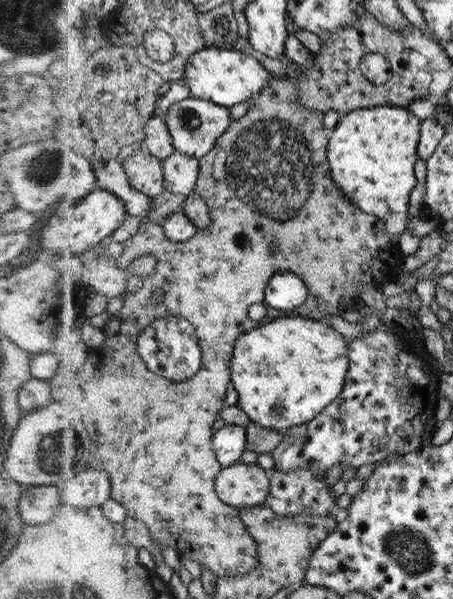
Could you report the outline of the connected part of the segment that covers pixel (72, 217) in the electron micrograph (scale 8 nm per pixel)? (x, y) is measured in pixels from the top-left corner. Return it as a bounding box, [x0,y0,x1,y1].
[41,188,129,254]

